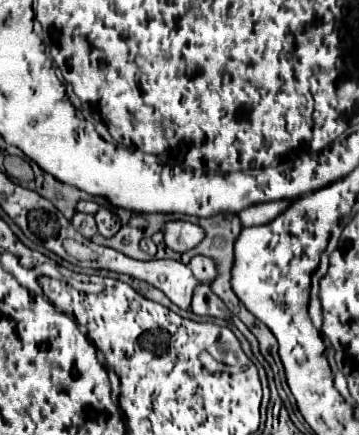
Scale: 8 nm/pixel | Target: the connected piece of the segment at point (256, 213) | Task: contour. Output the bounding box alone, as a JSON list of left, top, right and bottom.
[237,202,293,226]

